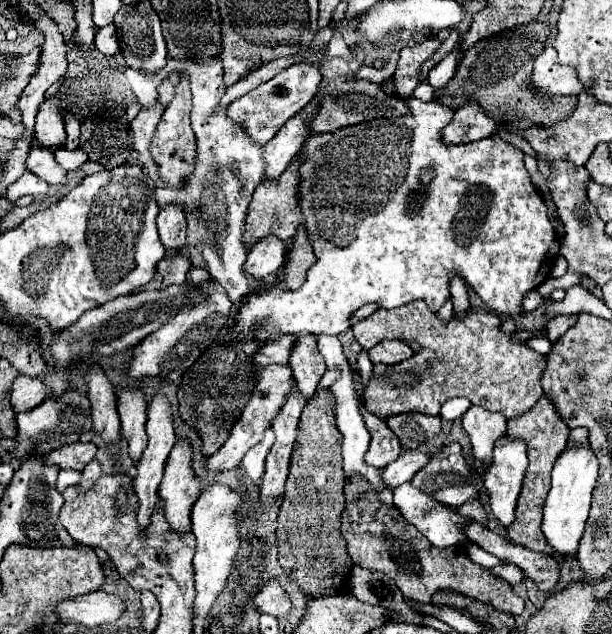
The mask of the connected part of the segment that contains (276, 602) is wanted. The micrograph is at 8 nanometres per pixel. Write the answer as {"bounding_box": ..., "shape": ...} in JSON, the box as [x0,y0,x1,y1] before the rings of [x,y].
{"bounding_box":[254,580,292,617],"shape":[[[269,580],[263,587],[262,591],[256,593],[254,597],[254,605],[262,611],[262,613],[268,613],[272,617],[286,617],[292,609],[292,603],[290,603],[290,597],[288,593],[284,591],[284,587],[275,580]]]}

